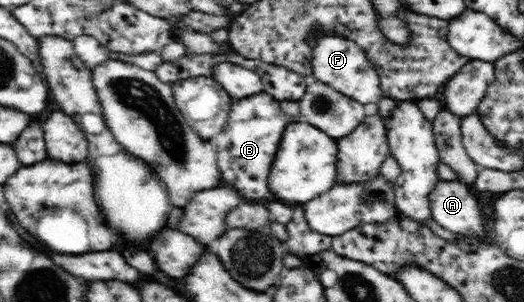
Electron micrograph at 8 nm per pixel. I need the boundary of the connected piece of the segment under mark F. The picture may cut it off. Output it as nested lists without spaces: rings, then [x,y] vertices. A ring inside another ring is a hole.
[[[327,35],[325,38],[319,38],[311,58],[311,72],[315,75],[313,81],[325,83],[361,104],[379,102],[384,97],[378,71],[370,63],[363,49],[351,39],[339,35]]]

